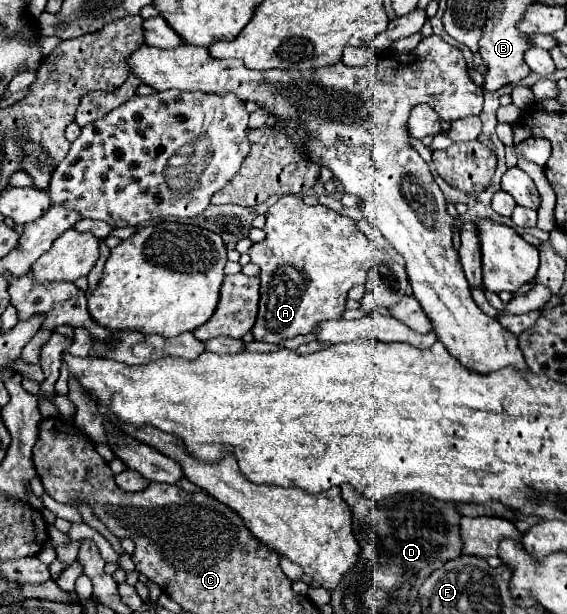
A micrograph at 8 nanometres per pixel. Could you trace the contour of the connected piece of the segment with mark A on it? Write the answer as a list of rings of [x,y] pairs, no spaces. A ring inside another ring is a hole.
[[[282,196],[276,204],[272,204],[266,212],[266,238],[262,242],[252,244],[250,258],[260,266],[260,310],[256,324],[252,328],[254,340],[260,342],[282,342],[286,338],[308,334],[322,320],[340,318],[346,302],[346,294],[352,286],[364,284],[368,268],[376,264],[374,244],[358,230],[356,222],[348,216],[342,216],[328,206],[314,204],[308,206],[298,196]]]

